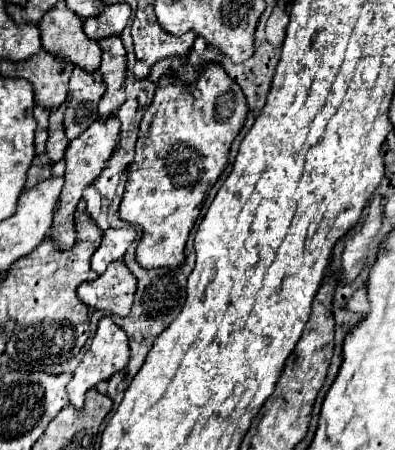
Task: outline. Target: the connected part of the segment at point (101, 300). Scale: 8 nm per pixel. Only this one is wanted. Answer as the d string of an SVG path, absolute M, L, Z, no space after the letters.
M113 261L95 281L81 283L77 297L91 309L125 317L131 311L135 289L137 279L129 273L127 265L123 261Z

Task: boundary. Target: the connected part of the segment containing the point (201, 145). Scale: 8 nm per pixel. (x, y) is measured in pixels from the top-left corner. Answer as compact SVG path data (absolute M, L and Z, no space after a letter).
M203 65L201 77L193 87L183 87L177 81L163 81L155 91L153 103L149 105L135 145L135 159L129 167L127 187L119 205L119 217L133 221L143 229L143 237L137 245L135 257L141 267L169 267L177 269L185 263L185 241L199 215L199 205L205 199L211 185L223 173L229 161L229 147L243 127L247 115L247 101L239 85L235 85L221 65Z

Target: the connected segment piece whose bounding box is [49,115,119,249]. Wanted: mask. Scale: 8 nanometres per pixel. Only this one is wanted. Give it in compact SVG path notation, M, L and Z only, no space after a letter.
M113 115L105 123L95 121L83 135L79 135L79 139L69 143L69 147L65 151L65 165L67 165L65 185L63 185L63 191L61 191L61 197L59 197L59 203L57 203L59 215L57 215L57 221L55 221L53 231L49 235L49 239L53 239L59 249L71 249L73 247L73 243L75 243L75 229L73 229L75 207L81 201L83 191L99 177L101 169L109 161L109 157L111 157L111 153L117 145L117 139L119 139L119 119Z

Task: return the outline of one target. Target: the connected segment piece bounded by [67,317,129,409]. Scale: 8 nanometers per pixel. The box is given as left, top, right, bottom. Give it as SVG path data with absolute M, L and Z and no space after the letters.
M101 317L99 325L97 325L97 333L89 345L89 349L85 351L79 367L75 369L73 373L73 379L69 381L67 385L67 393L69 393L69 403L75 407L75 409L81 409L83 407L83 401L85 401L85 393L95 387L99 381L107 381L113 373L121 371L129 361L129 343L127 343L127 335L125 331L115 325L109 317Z

